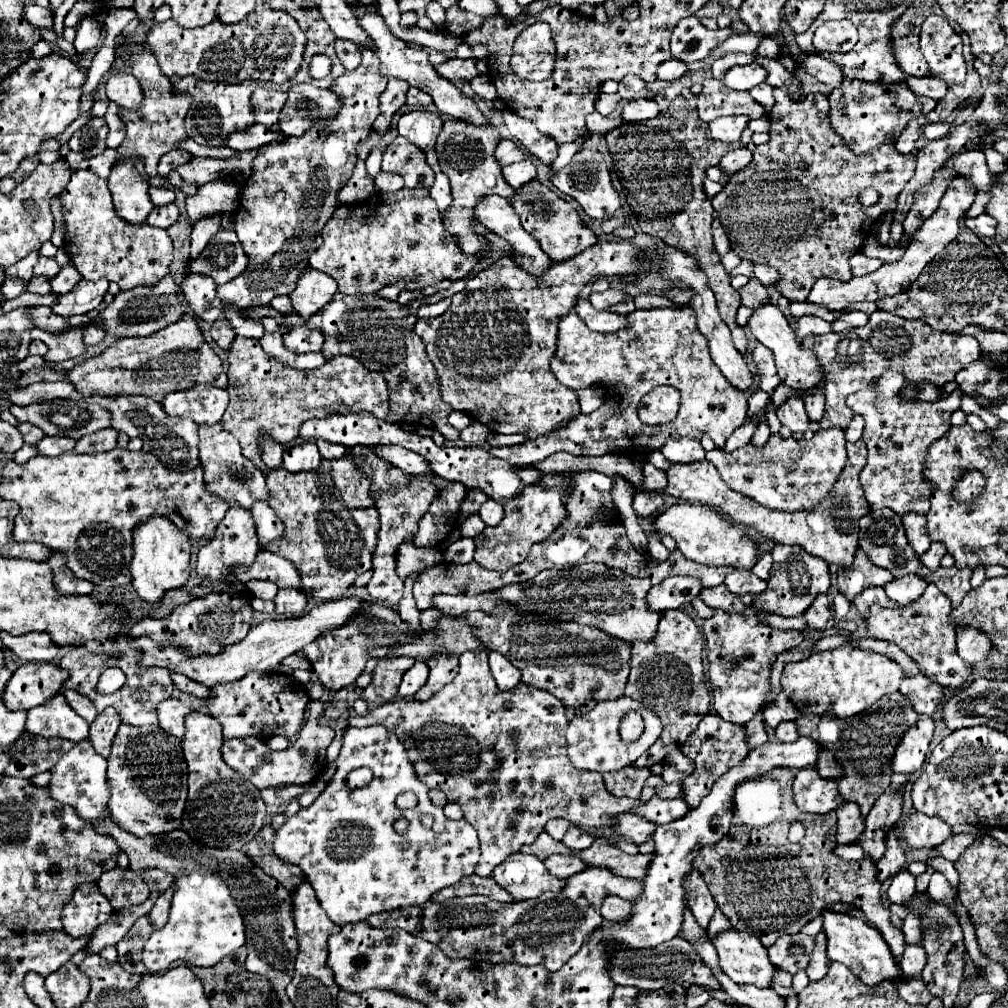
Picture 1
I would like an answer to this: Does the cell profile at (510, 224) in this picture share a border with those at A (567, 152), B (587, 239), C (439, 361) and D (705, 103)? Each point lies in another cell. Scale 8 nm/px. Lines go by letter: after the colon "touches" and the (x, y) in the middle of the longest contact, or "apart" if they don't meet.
A: apart
B: touches (528, 232)
C: touches (527, 271)
D: apart

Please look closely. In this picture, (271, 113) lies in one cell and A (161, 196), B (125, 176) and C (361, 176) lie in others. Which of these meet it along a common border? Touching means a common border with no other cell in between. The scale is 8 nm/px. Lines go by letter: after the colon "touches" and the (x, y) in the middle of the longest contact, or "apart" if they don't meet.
A: apart
B: apart
C: apart

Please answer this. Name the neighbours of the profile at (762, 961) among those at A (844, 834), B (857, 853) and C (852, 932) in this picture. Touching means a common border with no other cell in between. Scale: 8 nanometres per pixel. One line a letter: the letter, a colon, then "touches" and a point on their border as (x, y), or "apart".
A: apart
B: apart
C: apart

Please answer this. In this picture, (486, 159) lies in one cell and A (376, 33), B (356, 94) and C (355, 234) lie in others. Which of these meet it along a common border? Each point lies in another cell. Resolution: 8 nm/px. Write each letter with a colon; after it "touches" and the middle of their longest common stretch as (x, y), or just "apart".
A: touches (469, 122)
B: apart
C: touches (456, 240)

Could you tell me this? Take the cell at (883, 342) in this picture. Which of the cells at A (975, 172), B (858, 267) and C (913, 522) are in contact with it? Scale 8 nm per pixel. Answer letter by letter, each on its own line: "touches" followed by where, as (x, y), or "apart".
A: apart
B: apart
C: apart

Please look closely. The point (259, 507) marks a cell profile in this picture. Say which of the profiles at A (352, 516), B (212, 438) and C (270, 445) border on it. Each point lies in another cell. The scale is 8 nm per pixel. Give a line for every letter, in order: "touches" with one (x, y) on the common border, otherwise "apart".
A: touches (280, 521)
B: touches (258, 500)
C: apart

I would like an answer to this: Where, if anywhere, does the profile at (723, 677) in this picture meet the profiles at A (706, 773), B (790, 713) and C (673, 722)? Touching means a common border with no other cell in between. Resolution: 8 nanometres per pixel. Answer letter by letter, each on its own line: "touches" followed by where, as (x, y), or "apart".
A: touches (729, 721)
B: touches (768, 704)
C: touches (704, 640)

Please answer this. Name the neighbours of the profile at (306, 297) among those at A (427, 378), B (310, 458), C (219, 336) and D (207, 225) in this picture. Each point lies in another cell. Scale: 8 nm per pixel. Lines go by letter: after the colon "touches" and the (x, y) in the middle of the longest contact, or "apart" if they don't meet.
A: touches (317, 311)
B: apart
C: apart
D: apart

